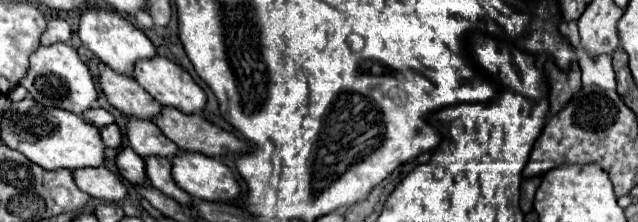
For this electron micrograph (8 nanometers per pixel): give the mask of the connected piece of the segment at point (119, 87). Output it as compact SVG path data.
M112 68L100 70L100 88L106 94L108 102L118 108L124 116L138 116L138 118L152 118L160 112L160 104L144 92L136 84L132 76L124 76L118 72L112 72Z

